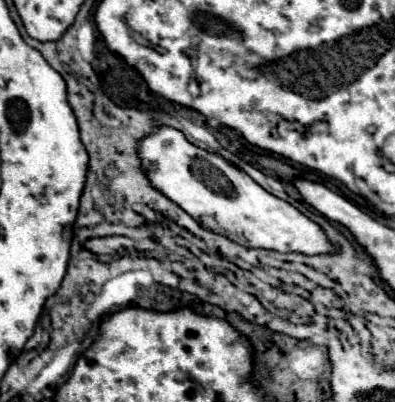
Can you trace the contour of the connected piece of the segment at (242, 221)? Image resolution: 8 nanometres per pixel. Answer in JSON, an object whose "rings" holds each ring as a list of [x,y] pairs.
{"rings":[[[162,126],[140,140],[140,158],[142,170],[156,190],[176,202],[198,224],[238,242],[240,246],[276,250],[280,254],[298,252],[304,256],[338,252],[338,246],[328,240],[322,226],[286,200],[266,192],[246,172],[232,166],[222,156],[190,144],[176,128]]]}

